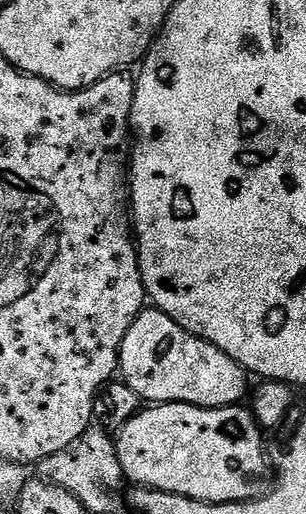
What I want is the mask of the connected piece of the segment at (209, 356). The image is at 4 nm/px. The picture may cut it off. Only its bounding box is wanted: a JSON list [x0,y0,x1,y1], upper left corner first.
[119,308,247,406]

